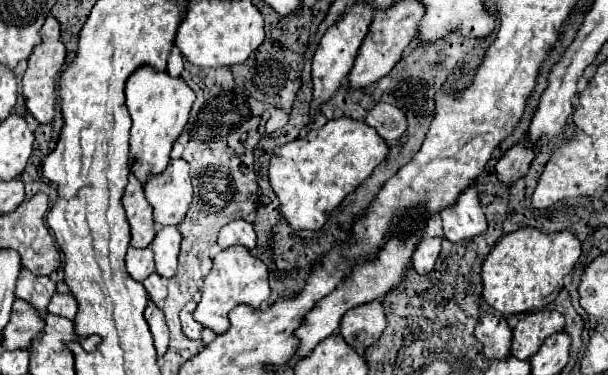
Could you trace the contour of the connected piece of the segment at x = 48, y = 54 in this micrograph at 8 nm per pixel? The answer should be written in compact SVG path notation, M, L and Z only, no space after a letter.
M54 17L46 19L44 27L40 29L40 37L42 37L42 43L34 47L28 59L28 69L22 75L22 95L26 99L28 113L38 123L50 123L54 117L54 105L56 105L56 73L60 73L64 67L66 47L60 41L60 23Z

